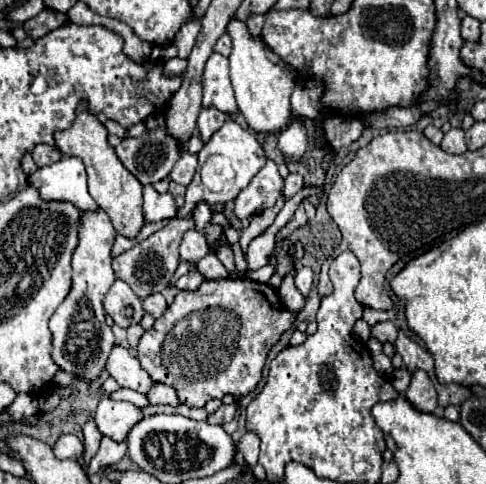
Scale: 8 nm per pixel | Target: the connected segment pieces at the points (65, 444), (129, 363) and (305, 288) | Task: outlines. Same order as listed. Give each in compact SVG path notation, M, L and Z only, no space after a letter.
M72 434L60 436L60 440L58 440L56 446L54 446L54 454L56 454L56 458L60 458L60 460L66 460L66 458L76 460L82 452L84 452L82 442L80 442L76 436L72 436Z
M114 346L112 348L112 354L108 358L108 366L106 370L110 372L112 378L116 378L116 382L122 386L122 388L130 388L130 390L136 390L140 394L148 394L152 390L152 386L156 384L150 374L140 366L138 358L122 348L122 346Z
M304 266L304 268L298 270L298 274L296 274L296 288L302 292L302 296L308 296L308 292L312 288L312 278L314 278L312 268Z

